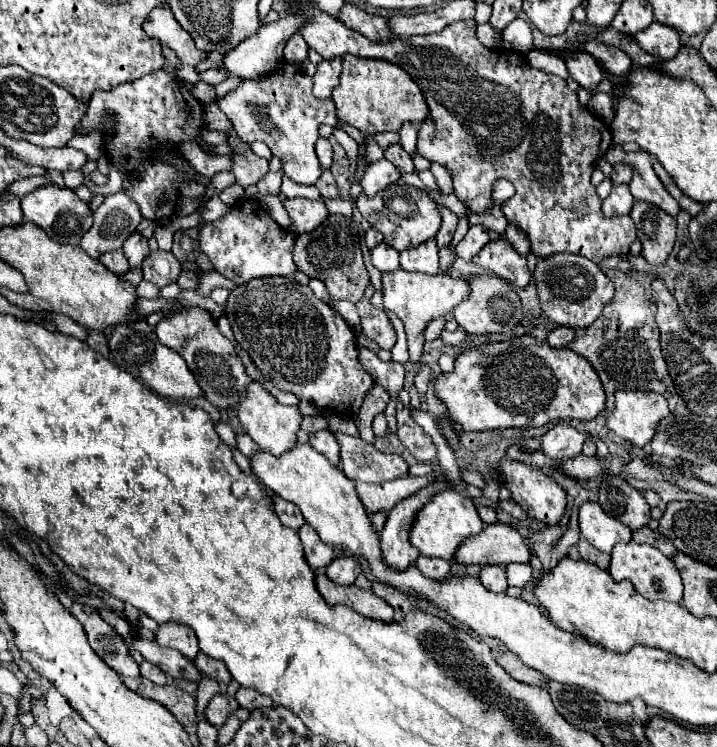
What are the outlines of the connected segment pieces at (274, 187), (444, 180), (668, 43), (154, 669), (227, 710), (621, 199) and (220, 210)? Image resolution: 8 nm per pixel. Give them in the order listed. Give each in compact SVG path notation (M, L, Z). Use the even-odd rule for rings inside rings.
M282 169L276 173L268 172L267 175L264 176L264 180L260 180L260 184L256 184L256 186L258 186L258 196L266 196L266 194L280 195L283 175L284 172Z
M432 164L430 170L432 170L432 174L434 174L434 178L436 178L442 194L450 194L450 192L452 192L452 178L450 178L450 174L444 170L444 166Z
M652 22L646 30L640 30L634 38L644 52L658 56L662 60L674 58L680 50L680 34L672 28L664 28L662 24L656 24L656 22Z
M144 660L144 662L140 664L140 674L142 674L142 678L152 680L154 684L166 684L166 674L164 674L158 666L150 664L148 660Z
M218 694L210 700L204 716L206 720L216 726L216 728L222 728L222 724L228 720L228 716L232 716L234 712L238 710L238 702L234 696L226 696L226 694Z
M628 184L614 186L610 196L602 202L604 216L626 216L634 206L634 196L630 194Z
M212 196L212 198L208 200L204 212L202 212L202 222L214 222L214 220L226 216L230 210L232 210L232 208L228 208L228 204L220 202L218 196Z

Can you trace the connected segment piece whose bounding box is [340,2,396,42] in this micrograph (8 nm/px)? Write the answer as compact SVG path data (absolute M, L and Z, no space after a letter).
M350 2L344 4L344 8L340 12L340 20L348 28L360 32L362 36L366 36L372 42L392 42L392 40L396 40L396 36L392 34L386 18L372 16L372 14L364 12L364 10L356 8L356 6L352 6Z

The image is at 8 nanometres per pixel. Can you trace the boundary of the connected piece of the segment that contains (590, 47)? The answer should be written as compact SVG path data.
M588 40L584 50L590 52L602 64L602 68L608 70L610 74L616 74L616 76L628 74L630 68L632 68L630 56L626 52L622 52L620 48L616 48L616 46L606 46L606 44Z

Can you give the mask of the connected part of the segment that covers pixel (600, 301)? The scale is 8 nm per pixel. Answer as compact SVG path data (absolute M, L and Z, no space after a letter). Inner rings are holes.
M556 254L540 258L532 282L538 286L544 316L554 324L570 326L574 330L584 330L590 326L614 296L612 280L598 268L598 264L578 254Z

